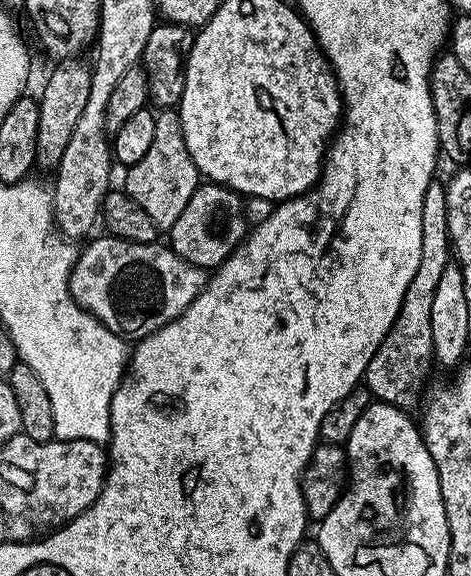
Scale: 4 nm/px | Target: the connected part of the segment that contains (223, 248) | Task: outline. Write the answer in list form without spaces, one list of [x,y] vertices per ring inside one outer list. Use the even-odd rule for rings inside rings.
[[[203,182],[192,193],[192,201],[184,205],[184,213],[176,217],[176,225],[168,229],[169,246],[192,265],[217,269],[232,254],[248,234],[246,204],[243,196],[221,183]]]

